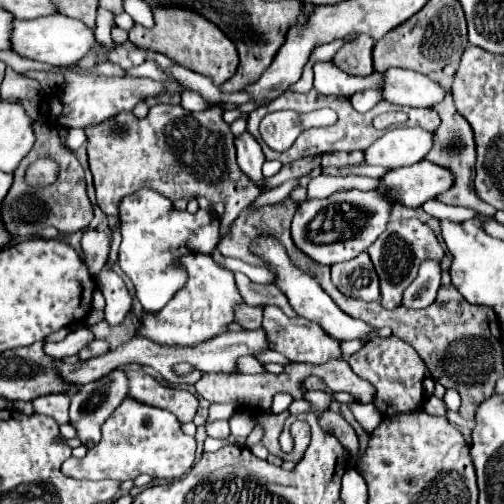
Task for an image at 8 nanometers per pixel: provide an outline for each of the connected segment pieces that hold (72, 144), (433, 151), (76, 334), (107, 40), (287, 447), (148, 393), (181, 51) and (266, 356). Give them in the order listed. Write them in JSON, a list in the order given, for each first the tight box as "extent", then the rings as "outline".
[{"extent":[62,128,84,150],"outline":[[[76,128],[76,130],[68,130],[68,134],[62,138],[62,144],[68,148],[68,150],[76,150],[78,146],[84,144],[84,130],[82,128]]]},{"extent":[426,92,496,218],"outline":[[[446,92],[444,100],[440,104],[434,106],[434,110],[440,114],[442,124],[438,126],[438,130],[434,132],[434,144],[430,148],[430,152],[426,154],[426,160],[442,166],[442,168],[450,168],[452,176],[454,176],[454,184],[452,188],[448,188],[446,192],[438,194],[436,200],[440,200],[442,204],[450,204],[450,206],[466,206],[466,208],[474,208],[482,218],[490,218],[496,210],[490,208],[488,204],[484,204],[474,190],[474,162],[476,162],[476,142],[474,142],[474,130],[468,124],[468,120],[456,110],[454,106],[454,98],[452,92]]]},{"extent":[44,328,94,358],"outline":[[[76,328],[74,332],[70,332],[64,340],[60,342],[46,342],[44,344],[44,352],[50,356],[50,358],[66,358],[66,356],[76,356],[82,348],[86,348],[90,342],[94,340],[92,332],[90,330],[84,330],[84,328]]]},{"extent":[94,12,114,52],"outline":[[[110,12],[98,14],[94,36],[96,36],[96,42],[102,44],[102,48],[104,48],[106,52],[108,52],[110,48],[114,48],[114,40],[112,40],[112,36],[110,36],[112,26],[114,26],[114,20],[110,20]]]},{"extent":[280,417,294,452],"outline":[[[288,417],[280,434],[280,448],[282,452],[290,452],[292,450],[292,440],[290,440],[290,424],[292,422],[294,422],[294,418]]]},{"extent":[128,370,198,422],"outline":[[[130,370],[128,372],[130,380],[130,392],[134,394],[136,400],[142,400],[144,404],[156,406],[170,410],[172,414],[178,416],[180,422],[190,422],[198,410],[198,396],[184,388],[172,388],[166,384],[160,384],[154,380],[150,374],[142,370]]]},{"extent":[128,8,240,86],"outline":[[[156,8],[154,22],[156,24],[150,30],[144,26],[132,26],[132,30],[128,32],[128,40],[132,40],[132,44],[136,44],[142,50],[166,54],[170,60],[192,72],[210,76],[216,86],[222,86],[236,74],[240,60],[232,40],[228,40],[218,28],[214,28],[214,24],[202,20],[202,16],[196,16],[196,12],[182,8]]]},{"extent":[256,350,290,366],"outline":[[[262,350],[262,352],[258,352],[258,354],[256,354],[256,360],[260,360],[260,362],[278,362],[278,364],[282,364],[282,366],[290,364],[282,354],[278,354],[278,352],[274,352],[274,350]]]}]

